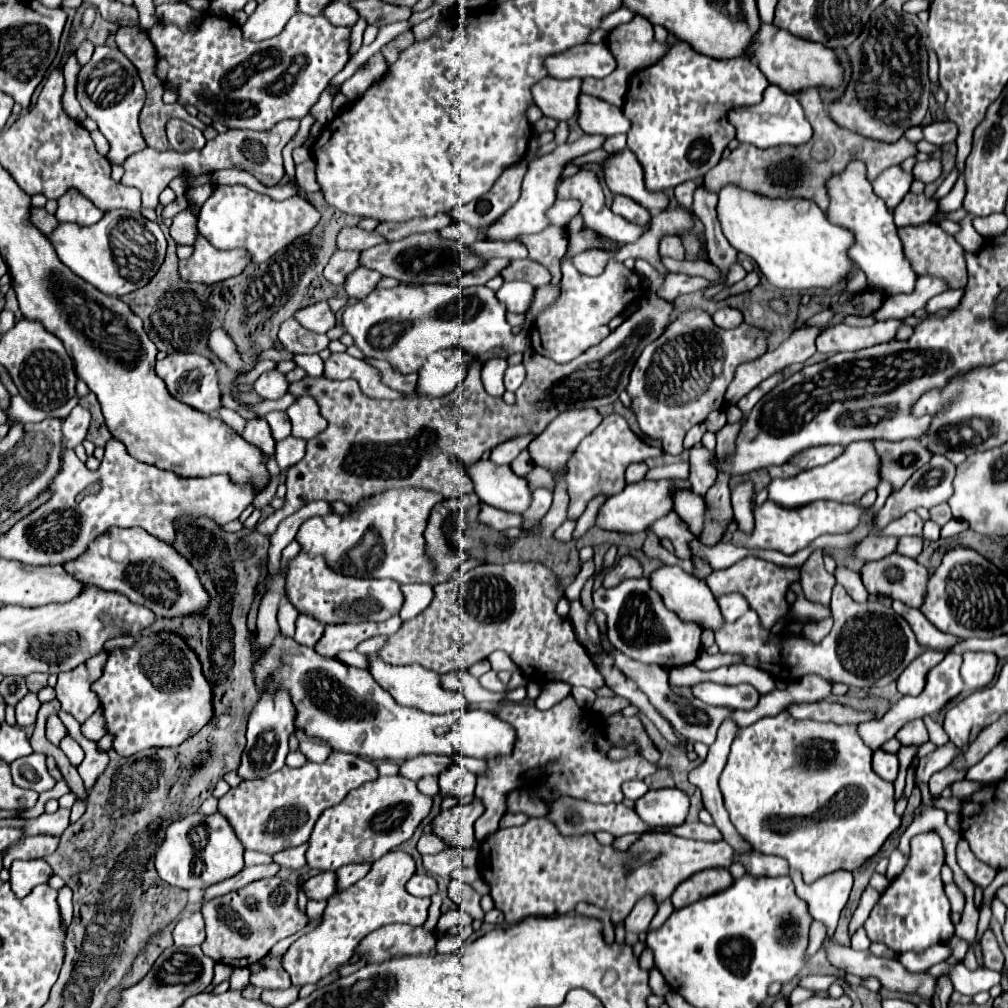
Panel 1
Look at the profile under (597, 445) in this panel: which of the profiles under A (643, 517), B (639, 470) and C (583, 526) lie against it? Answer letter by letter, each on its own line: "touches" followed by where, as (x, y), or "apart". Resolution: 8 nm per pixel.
A: touches (617, 493)
B: touches (627, 466)
C: touches (588, 503)

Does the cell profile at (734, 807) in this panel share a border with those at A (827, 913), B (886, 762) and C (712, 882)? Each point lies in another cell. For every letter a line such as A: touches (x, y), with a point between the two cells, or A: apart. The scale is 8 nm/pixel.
A: touches (818, 877)
B: touches (877, 773)
C: apart

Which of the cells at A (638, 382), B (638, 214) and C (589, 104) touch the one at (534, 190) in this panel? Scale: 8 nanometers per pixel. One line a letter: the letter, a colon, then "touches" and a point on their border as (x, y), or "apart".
A: apart
B: apart
C: touches (595, 134)

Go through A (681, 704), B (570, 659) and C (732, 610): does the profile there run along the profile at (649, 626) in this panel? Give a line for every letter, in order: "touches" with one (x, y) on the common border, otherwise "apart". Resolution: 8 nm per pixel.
A: touches (637, 660)
B: apart
C: apart

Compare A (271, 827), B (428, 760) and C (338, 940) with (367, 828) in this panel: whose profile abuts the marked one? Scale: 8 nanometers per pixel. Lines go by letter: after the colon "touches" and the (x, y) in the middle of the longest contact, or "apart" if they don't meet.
A: touches (338, 803)
B: touches (408, 777)
C: touches (383, 854)

